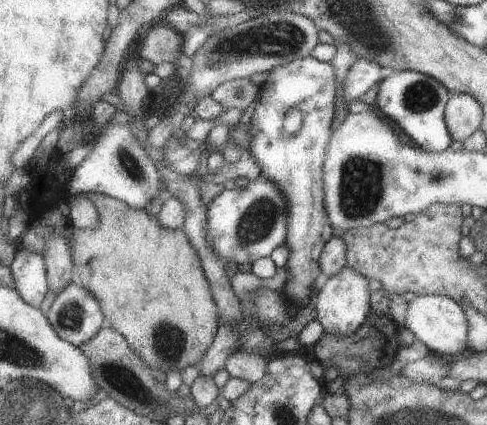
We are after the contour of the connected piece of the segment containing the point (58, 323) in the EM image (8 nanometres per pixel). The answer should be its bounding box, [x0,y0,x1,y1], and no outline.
[46,279,107,346]

